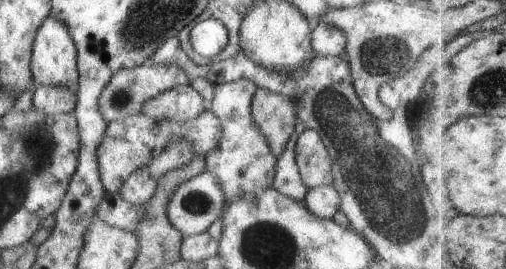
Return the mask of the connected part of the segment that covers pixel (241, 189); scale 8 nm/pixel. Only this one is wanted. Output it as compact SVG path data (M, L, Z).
M247 79L231 82L221 80L213 87L211 108L221 121L223 138L205 155L204 168L219 179L228 203L235 197L268 190L273 186L278 158L272 153L263 133L260 133L251 112L253 95L258 88Z

